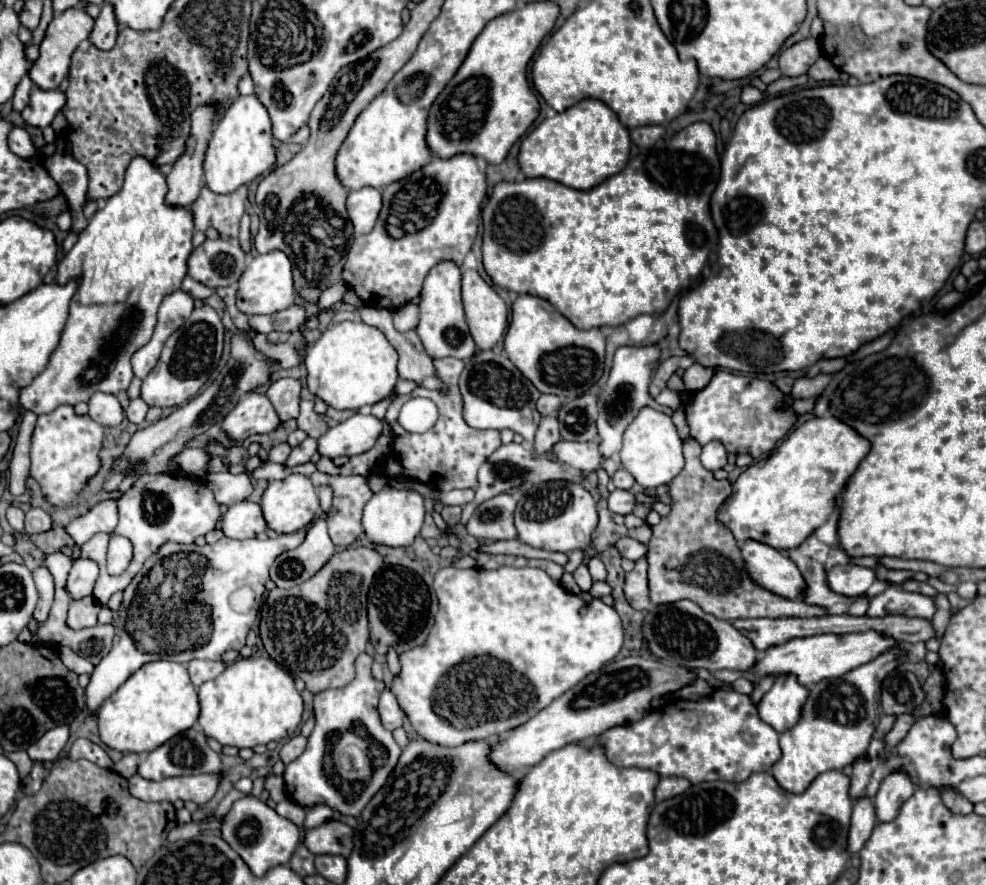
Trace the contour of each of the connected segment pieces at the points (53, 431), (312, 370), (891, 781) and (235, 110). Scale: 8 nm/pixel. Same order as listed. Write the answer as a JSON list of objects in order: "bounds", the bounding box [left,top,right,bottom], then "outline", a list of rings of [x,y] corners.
[{"bounds":[31,405,103,507],"outline":[[[61,405],[59,409],[47,415],[39,415],[31,439],[31,477],[39,483],[47,503],[57,507],[75,507],[79,503],[79,493],[83,491],[85,483],[101,469],[101,457],[99,457],[101,441],[103,441],[103,427],[95,423],[89,415],[77,415],[71,405]]]},{"bounds":[307,321,397,411],"outline":[[[343,321],[327,331],[309,347],[307,357],[307,389],[335,409],[359,411],[389,397],[397,381],[397,353],[385,335],[367,323]]]},{"bounds":[875,769,915,821],"outline":[[[897,769],[895,773],[889,773],[875,795],[875,811],[879,821],[893,821],[899,813],[899,807],[903,801],[907,801],[915,791],[915,785],[903,769]]]},{"bounds":[205,95,275,193],"outline":[[[239,95],[221,117],[205,153],[205,183],[213,193],[231,193],[239,185],[267,173],[275,163],[271,119],[265,105],[255,95]]]}]

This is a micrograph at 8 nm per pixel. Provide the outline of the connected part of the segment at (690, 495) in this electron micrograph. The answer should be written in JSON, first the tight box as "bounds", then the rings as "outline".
{"bounds":[649,441,825,619],"outline":[[[695,441],[683,443],[685,467],[671,481],[671,511],[653,525],[653,537],[649,541],[649,591],[655,605],[675,603],[689,599],[697,603],[705,613],[719,619],[749,619],[749,617],[819,617],[825,611],[815,605],[807,605],[801,599],[785,599],[763,587],[755,585],[745,575],[743,559],[731,531],[717,521],[717,509],[731,495],[731,483],[727,479],[717,481],[701,461],[701,445]]]}

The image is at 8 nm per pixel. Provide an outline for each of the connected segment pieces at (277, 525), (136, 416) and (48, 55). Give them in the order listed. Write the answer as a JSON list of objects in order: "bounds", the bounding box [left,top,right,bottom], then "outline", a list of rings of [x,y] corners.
[{"bounds":[261,473,319,533],"outline":[[[291,473],[283,481],[271,481],[261,499],[267,525],[275,533],[303,529],[319,509],[317,489],[305,475]]]},{"bounds":[125,397,149,423],"outline":[[[137,397],[137,399],[131,399],[129,407],[125,409],[125,415],[127,415],[129,421],[133,421],[133,423],[143,423],[147,411],[149,411],[149,405],[147,405],[141,397]]]},{"bounds":[29,7,93,89],"outline":[[[71,7],[71,9],[55,15],[55,19],[49,23],[49,27],[45,31],[45,37],[41,43],[41,55],[29,71],[29,77],[33,79],[33,83],[41,89],[57,89],[69,73],[73,51],[79,47],[81,41],[85,41],[89,37],[91,29],[93,29],[93,19],[81,7]]]}]

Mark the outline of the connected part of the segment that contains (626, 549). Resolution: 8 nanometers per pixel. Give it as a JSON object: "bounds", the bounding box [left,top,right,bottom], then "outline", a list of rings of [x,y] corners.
{"bounds":[617,537,647,561],"outline":[[[631,537],[621,539],[621,541],[617,543],[617,549],[619,549],[621,557],[627,557],[627,559],[631,559],[631,561],[637,561],[637,559],[641,559],[641,557],[647,555],[647,545],[641,543],[641,541],[635,541],[635,539],[631,539]]]}

